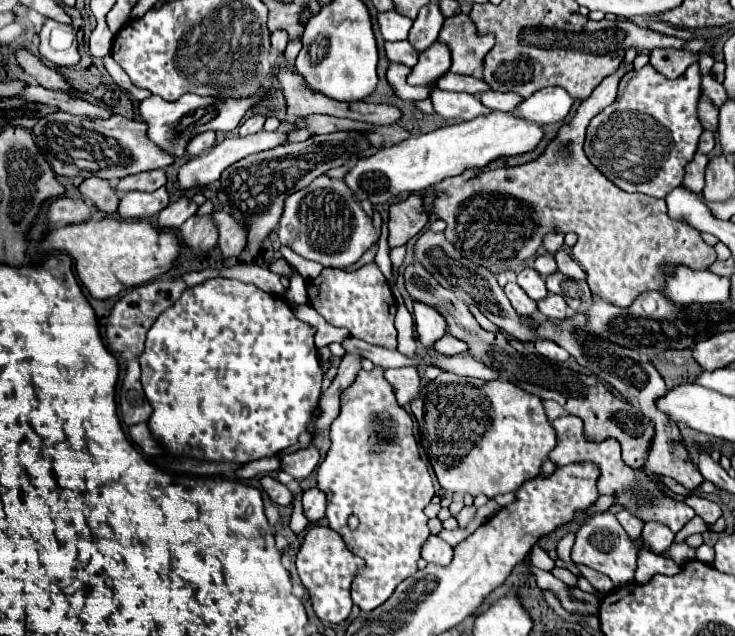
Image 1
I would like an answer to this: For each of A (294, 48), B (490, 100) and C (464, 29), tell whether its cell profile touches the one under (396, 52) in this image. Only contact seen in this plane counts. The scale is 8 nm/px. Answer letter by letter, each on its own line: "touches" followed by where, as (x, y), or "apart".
A: apart
B: apart
C: apart

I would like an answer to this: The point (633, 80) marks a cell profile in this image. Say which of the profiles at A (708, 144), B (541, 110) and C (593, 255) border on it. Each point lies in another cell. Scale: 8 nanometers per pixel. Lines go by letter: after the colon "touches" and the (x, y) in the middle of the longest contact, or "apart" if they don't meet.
A: touches (699, 139)
B: apart
C: touches (595, 166)

